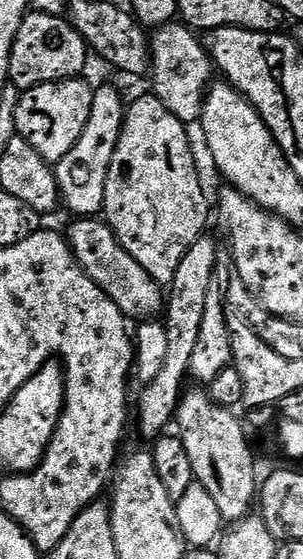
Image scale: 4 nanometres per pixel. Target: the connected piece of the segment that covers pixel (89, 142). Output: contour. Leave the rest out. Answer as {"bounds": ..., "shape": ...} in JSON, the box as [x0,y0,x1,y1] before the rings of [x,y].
{"bounds":[53,85,127,218],"shape":[[[114,85],[97,86],[92,99],[92,111],[88,114],[88,124],[80,139],[76,139],[76,147],[64,155],[53,166],[58,184],[58,195],[61,208],[74,213],[75,218],[92,217],[102,213],[104,203],[104,187],[108,183],[108,167],[112,167],[112,155],[116,151],[116,143],[120,139],[122,120],[126,118],[127,102],[122,101],[122,93]]]}

